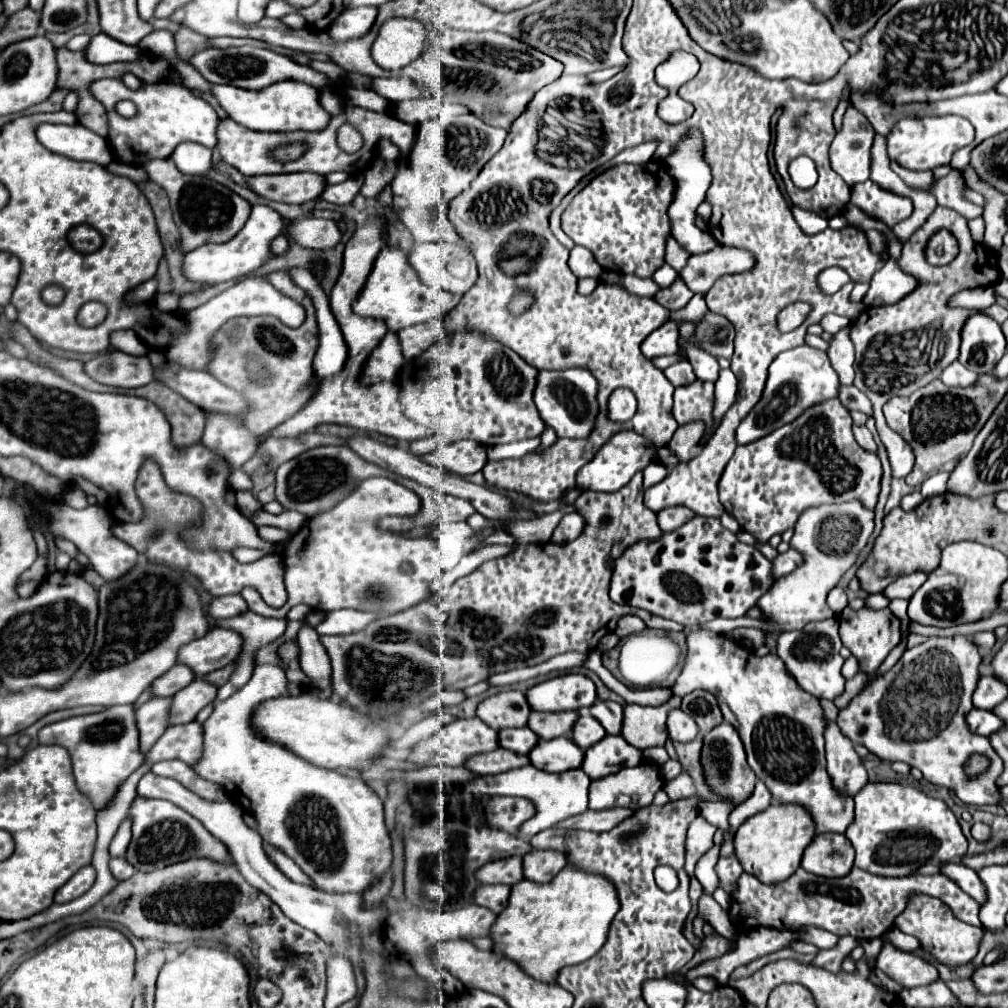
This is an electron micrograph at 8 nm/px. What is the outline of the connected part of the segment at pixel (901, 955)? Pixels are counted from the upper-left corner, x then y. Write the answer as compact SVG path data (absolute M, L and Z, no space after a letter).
M882 936L882 942L884 942L884 948L876 960L876 968L882 970L890 980L900 984L902 988L928 986L938 980L938 972L932 964L924 962L920 956L888 946L884 936Z

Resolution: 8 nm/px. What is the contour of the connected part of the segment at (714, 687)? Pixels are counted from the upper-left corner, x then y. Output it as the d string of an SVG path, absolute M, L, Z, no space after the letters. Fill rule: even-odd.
M704 630L688 634L686 646L686 662L672 688L674 696L686 696L696 688L714 692L724 720L736 728L744 742L750 768L766 784L774 800L804 806L814 818L818 834L844 832L854 818L854 800L840 794L826 772L822 708L818 700L804 694L786 674L784 662L778 656L758 658L754 650Z

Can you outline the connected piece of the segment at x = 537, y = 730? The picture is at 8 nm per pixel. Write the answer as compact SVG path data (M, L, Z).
M532 712L528 716L528 728L540 740L552 740L558 736L570 736L570 730L578 718L578 712L562 712L562 714L546 714L546 712Z

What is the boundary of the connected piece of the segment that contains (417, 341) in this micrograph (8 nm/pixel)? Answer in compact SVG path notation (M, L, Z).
M430 320L430 322L408 326L400 332L402 352L406 358L416 358L422 352L426 352L432 344L436 344L440 338L442 338L440 320Z

